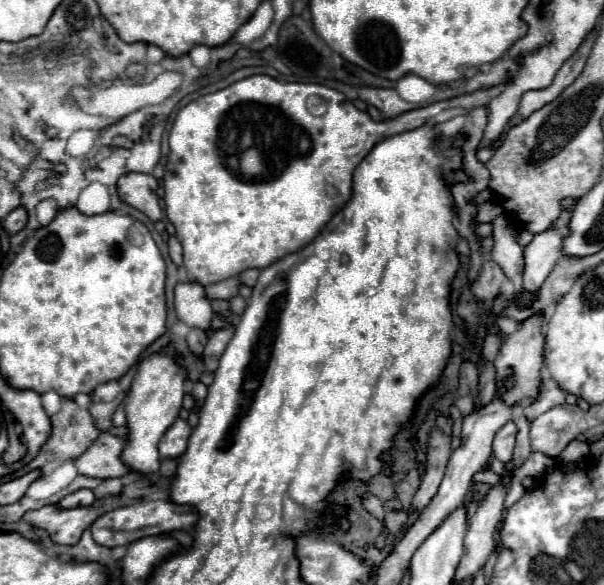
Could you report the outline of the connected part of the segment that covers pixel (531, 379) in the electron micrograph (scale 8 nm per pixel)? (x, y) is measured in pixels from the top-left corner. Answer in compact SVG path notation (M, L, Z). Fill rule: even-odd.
M533 316L521 324L517 324L517 330L513 334L505 334L503 338L503 346L501 352L495 360L495 368L497 368L497 394L507 402L507 404L521 404L527 406L537 398L537 388L541 384L541 362L543 362L543 328L545 318L543 316ZM507 376L515 378L515 388L513 390L505 390L503 388L503 380Z

